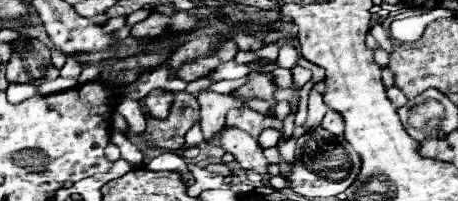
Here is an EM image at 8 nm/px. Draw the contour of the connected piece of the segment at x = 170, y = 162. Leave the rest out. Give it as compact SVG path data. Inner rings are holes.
M163 153L163 155L155 157L147 167L153 169L153 171L177 171L187 185L193 185L195 183L195 177L187 169L185 159L181 155L177 155L177 153Z

